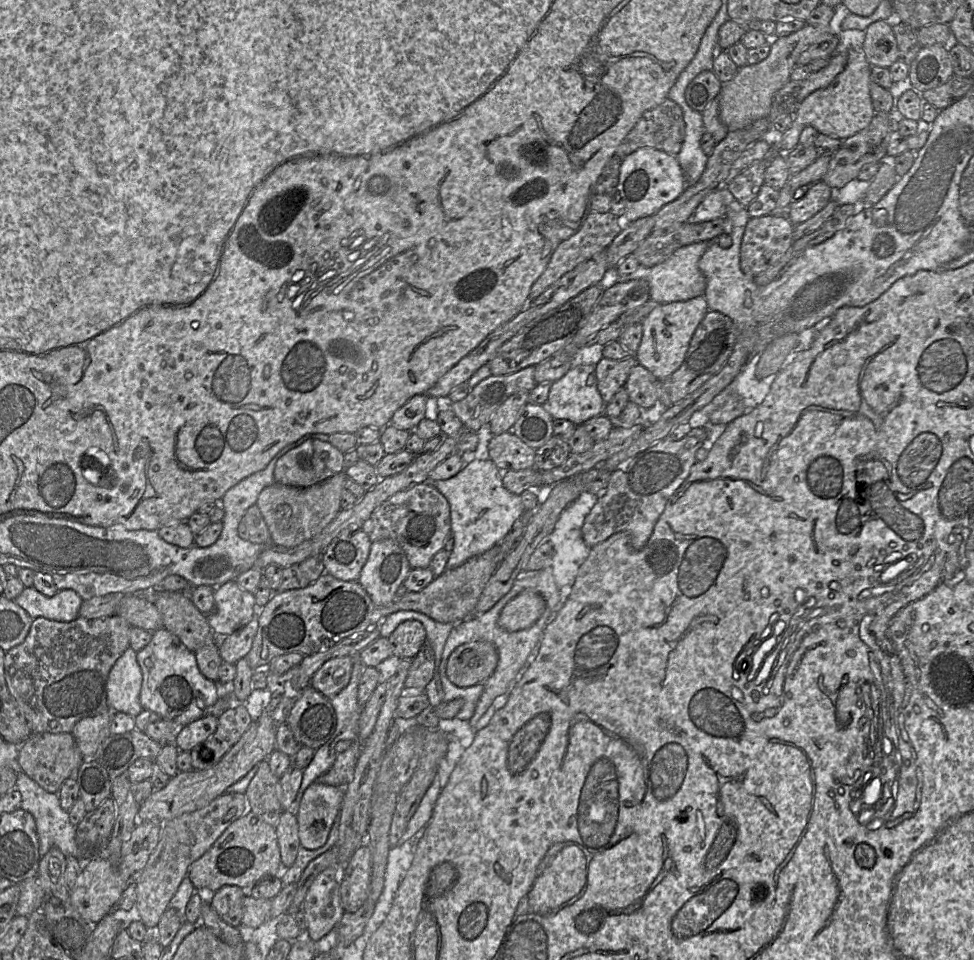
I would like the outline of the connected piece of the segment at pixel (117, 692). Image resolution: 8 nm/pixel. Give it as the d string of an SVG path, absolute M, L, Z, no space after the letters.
M128 648L113 665L107 682L107 702L113 712L124 712L136 717L144 709L140 703L143 681L137 662L137 652Z

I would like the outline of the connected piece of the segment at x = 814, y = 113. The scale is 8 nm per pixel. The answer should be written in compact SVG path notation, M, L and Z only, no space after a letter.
M849 48L847 54L848 61L845 69L841 73L839 73L828 86L812 92L804 99L794 115L794 120L791 126L784 133L782 133L781 135L773 135L775 137L774 149L777 150L777 153L786 154L794 147L796 147L799 144L799 136L806 126L815 128L818 133L837 138L839 140L845 140L869 125L875 115L870 97L872 66L867 62L865 54L862 50Z

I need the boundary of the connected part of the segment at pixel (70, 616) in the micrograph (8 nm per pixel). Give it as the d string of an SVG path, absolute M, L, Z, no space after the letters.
M28 587L14 600L33 619L46 618L58 622L70 622L79 617L83 599L71 589L59 590L54 596L47 597Z

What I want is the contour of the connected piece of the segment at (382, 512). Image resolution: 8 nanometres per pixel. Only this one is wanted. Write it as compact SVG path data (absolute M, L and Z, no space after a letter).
M420 483L397 492L377 507L361 529L371 542L390 539L404 551L411 568L427 568L432 557L444 548L451 533L450 506L431 483Z

